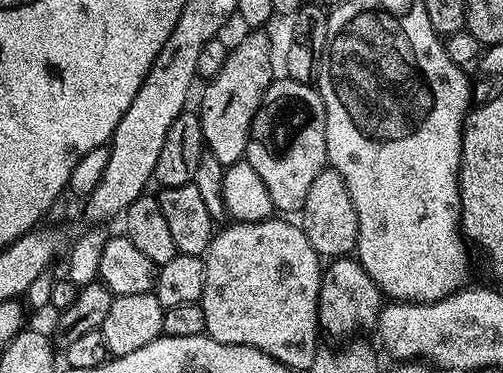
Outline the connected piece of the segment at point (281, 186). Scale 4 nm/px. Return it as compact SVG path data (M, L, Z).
M287 76L277 77L268 85L252 121L246 160L250 168L262 176L262 184L266 184L266 192L270 192L270 200L277 211L303 211L310 184L314 184L318 172L328 166L326 112L315 85L295 82Z

